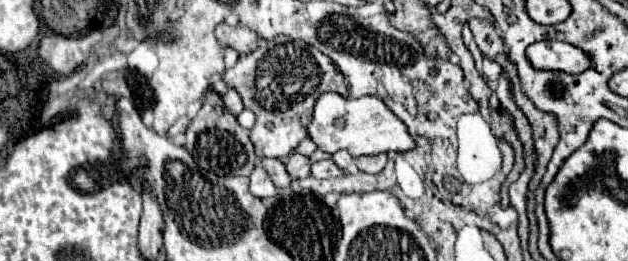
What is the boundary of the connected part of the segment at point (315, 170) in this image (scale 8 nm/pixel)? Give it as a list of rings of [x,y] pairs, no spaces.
[[[322,160],[322,162],[314,162],[312,164],[312,176],[316,178],[330,178],[330,176],[344,176],[344,170],[338,170],[338,166],[334,166],[332,160]]]

